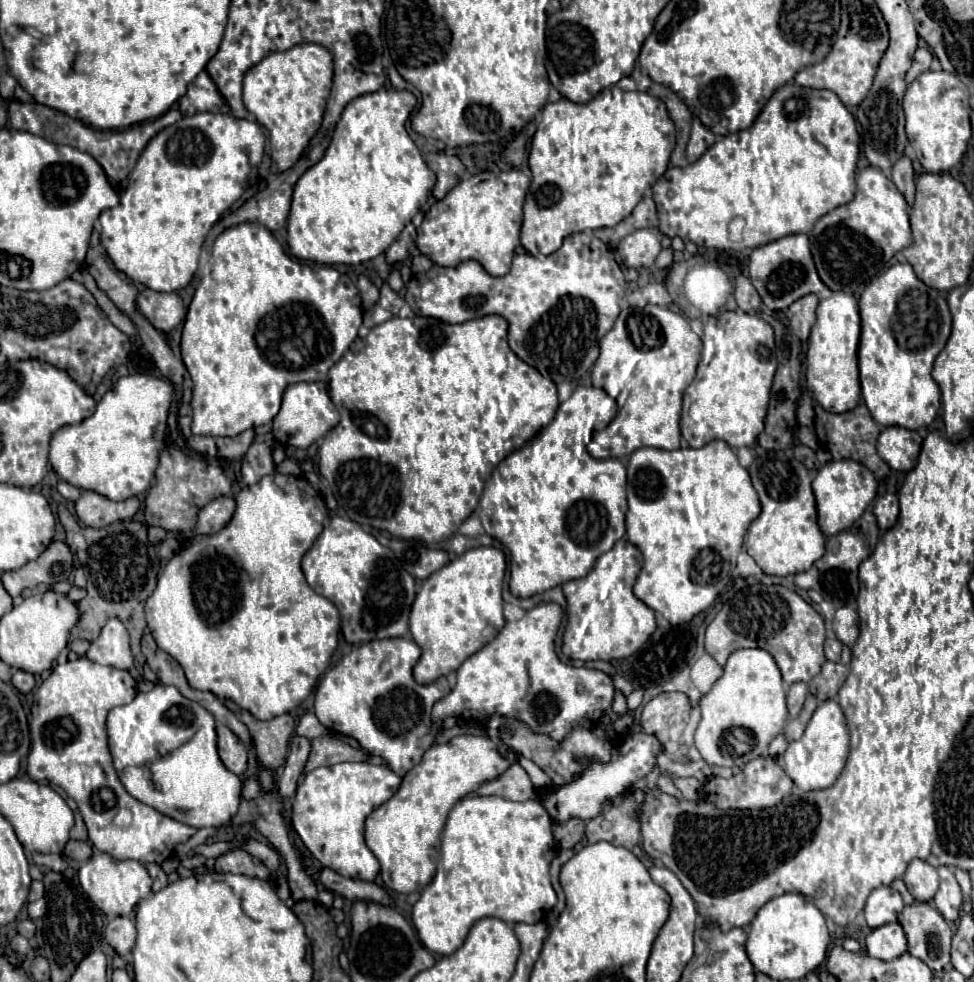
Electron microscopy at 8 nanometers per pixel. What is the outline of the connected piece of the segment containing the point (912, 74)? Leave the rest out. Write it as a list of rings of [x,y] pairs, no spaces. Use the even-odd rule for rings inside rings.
[[[917,48],[915,56],[913,56],[913,66],[907,72],[907,84],[911,84],[919,74],[929,70],[931,60],[933,60],[933,56],[931,56],[931,52],[927,48]]]

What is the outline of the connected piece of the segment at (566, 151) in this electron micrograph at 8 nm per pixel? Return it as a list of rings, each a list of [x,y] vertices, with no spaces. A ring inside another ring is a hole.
[[[614,86],[601,91],[593,98],[593,102],[589,102],[589,104],[575,104],[575,102],[571,102],[567,98],[561,98],[555,104],[551,104],[551,102],[545,104],[543,120],[537,126],[537,132],[533,136],[531,154],[529,154],[529,168],[533,172],[533,178],[531,178],[531,184],[529,184],[529,190],[527,190],[527,198],[525,198],[525,204],[523,204],[523,228],[521,228],[521,244],[523,244],[523,248],[527,252],[531,252],[533,256],[539,256],[539,252],[549,256],[555,250],[559,250],[563,238],[573,234],[573,232],[595,230],[595,228],[605,228],[605,226],[619,224],[623,218],[627,218],[633,212],[633,208],[643,198],[645,190],[651,188],[653,182],[657,182],[657,178],[667,170],[669,156],[671,156],[673,148],[675,148],[675,126],[673,126],[673,122],[669,118],[669,112],[667,112],[663,100],[659,100],[659,98],[647,94],[647,92],[623,91],[618,86]]]

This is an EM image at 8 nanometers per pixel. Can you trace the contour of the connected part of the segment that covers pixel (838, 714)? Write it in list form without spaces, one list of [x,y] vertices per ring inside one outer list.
[[[825,700],[813,712],[805,734],[787,746],[783,756],[785,772],[803,792],[809,790],[825,790],[833,786],[837,776],[841,774],[849,756],[849,726],[845,722],[845,714],[837,700]]]

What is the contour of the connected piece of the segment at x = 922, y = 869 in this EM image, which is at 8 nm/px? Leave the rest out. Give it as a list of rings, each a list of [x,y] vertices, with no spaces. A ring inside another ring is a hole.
[[[913,860],[907,866],[907,872],[903,874],[903,880],[905,880],[905,886],[907,886],[909,894],[917,902],[929,902],[935,896],[935,892],[939,890],[937,870],[923,860]]]

